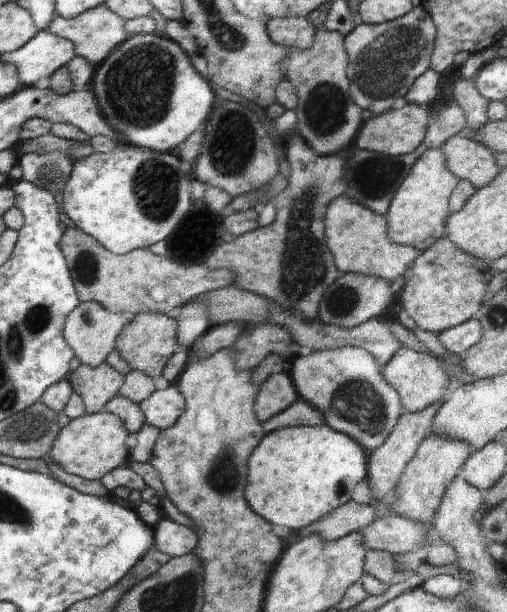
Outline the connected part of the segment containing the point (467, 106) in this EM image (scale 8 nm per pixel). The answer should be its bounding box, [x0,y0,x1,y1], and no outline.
[453,77,489,136]

